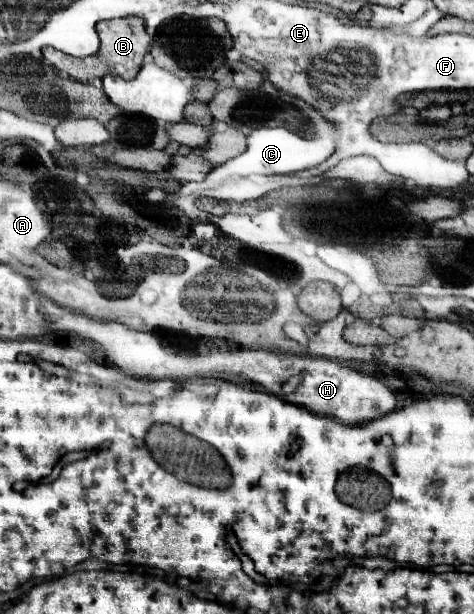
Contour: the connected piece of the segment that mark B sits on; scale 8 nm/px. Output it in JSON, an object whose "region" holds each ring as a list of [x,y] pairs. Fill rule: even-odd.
{"region":[[[122,17],[122,19],[110,19],[110,21],[100,21],[96,25],[98,35],[100,35],[100,49],[92,57],[86,59],[74,59],[70,55],[64,55],[62,51],[56,51],[52,47],[44,47],[42,55],[44,59],[54,65],[62,75],[74,77],[80,81],[92,81],[96,77],[104,75],[120,75],[124,79],[134,79],[142,67],[142,59],[150,49],[150,37],[146,33],[144,21],[140,17]]]}

